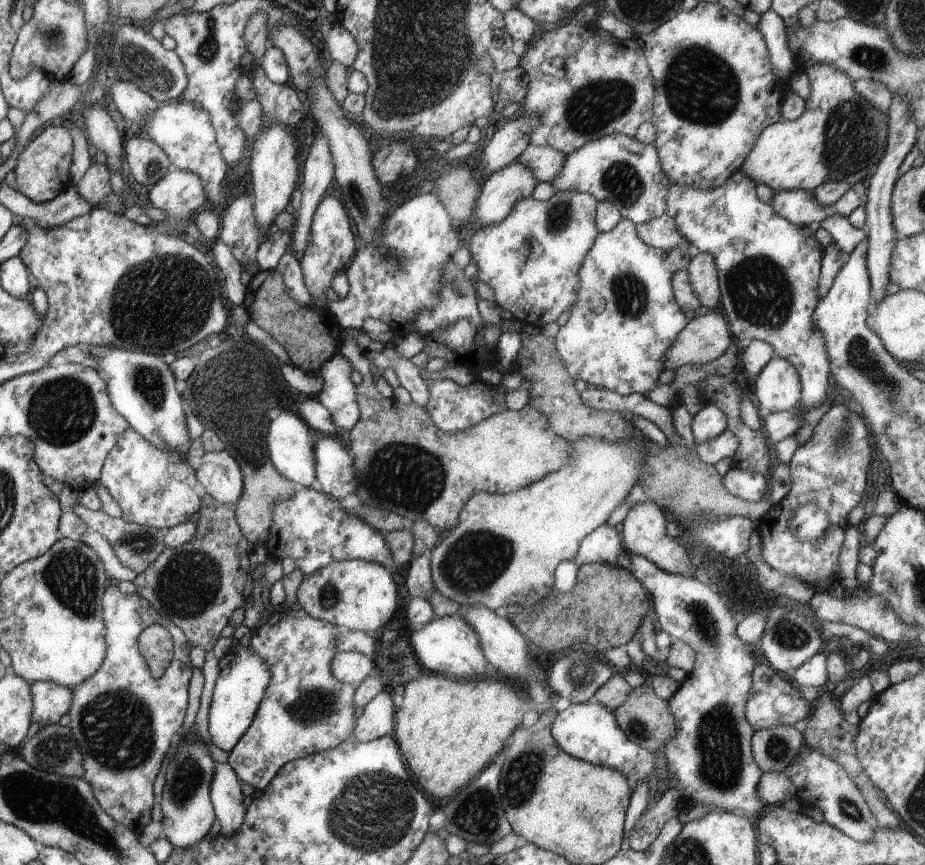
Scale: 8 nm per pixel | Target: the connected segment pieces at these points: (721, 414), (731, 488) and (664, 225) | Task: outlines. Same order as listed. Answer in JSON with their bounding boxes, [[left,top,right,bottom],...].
[[692,404,728,442],[722,466,768,502],[637,214,694,250]]

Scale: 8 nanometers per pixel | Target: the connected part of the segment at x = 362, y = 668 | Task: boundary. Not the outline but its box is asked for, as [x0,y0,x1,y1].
[331,651,374,684]

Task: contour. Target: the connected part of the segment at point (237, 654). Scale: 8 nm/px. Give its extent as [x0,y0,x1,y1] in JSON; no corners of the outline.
[208,648,270,753]

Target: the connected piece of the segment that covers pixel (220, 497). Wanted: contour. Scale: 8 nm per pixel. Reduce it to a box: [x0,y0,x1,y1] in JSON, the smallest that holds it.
[195,451,243,503]

